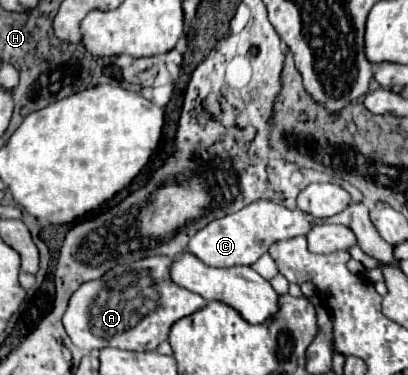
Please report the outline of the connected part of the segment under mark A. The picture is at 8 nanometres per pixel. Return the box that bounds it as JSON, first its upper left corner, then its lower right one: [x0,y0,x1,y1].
[63,255,209,351]

